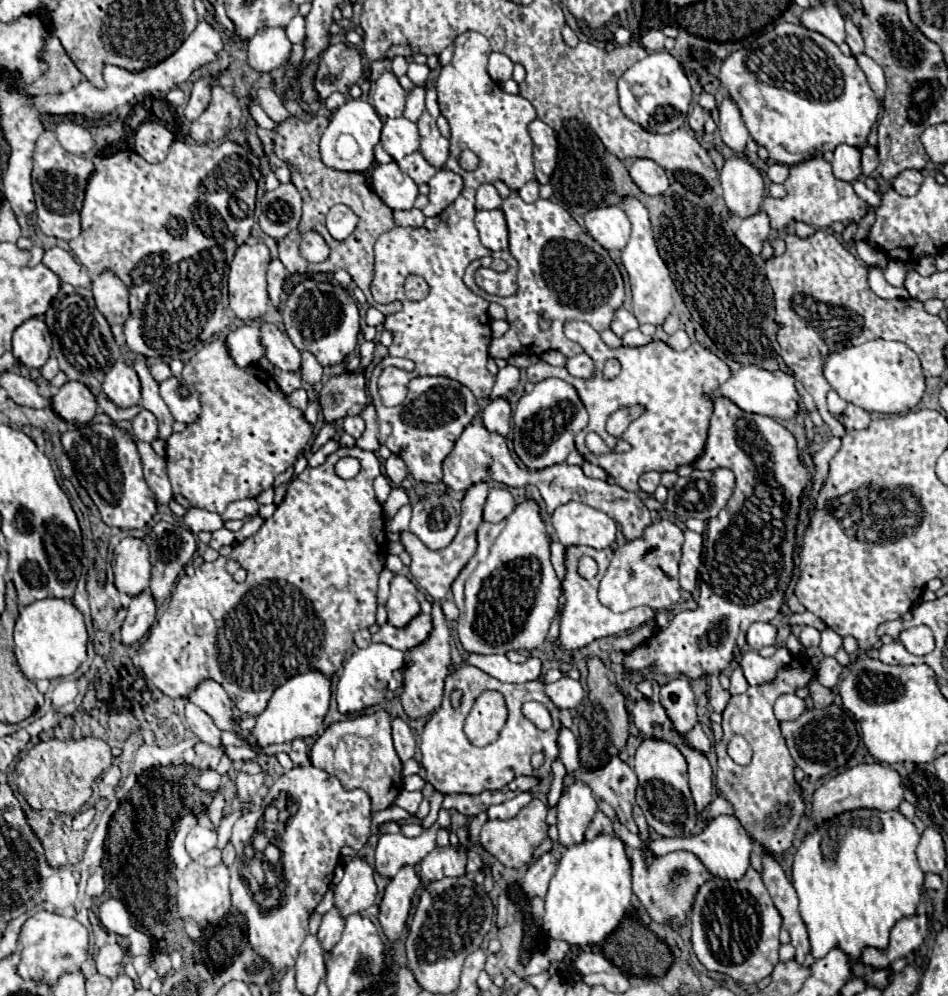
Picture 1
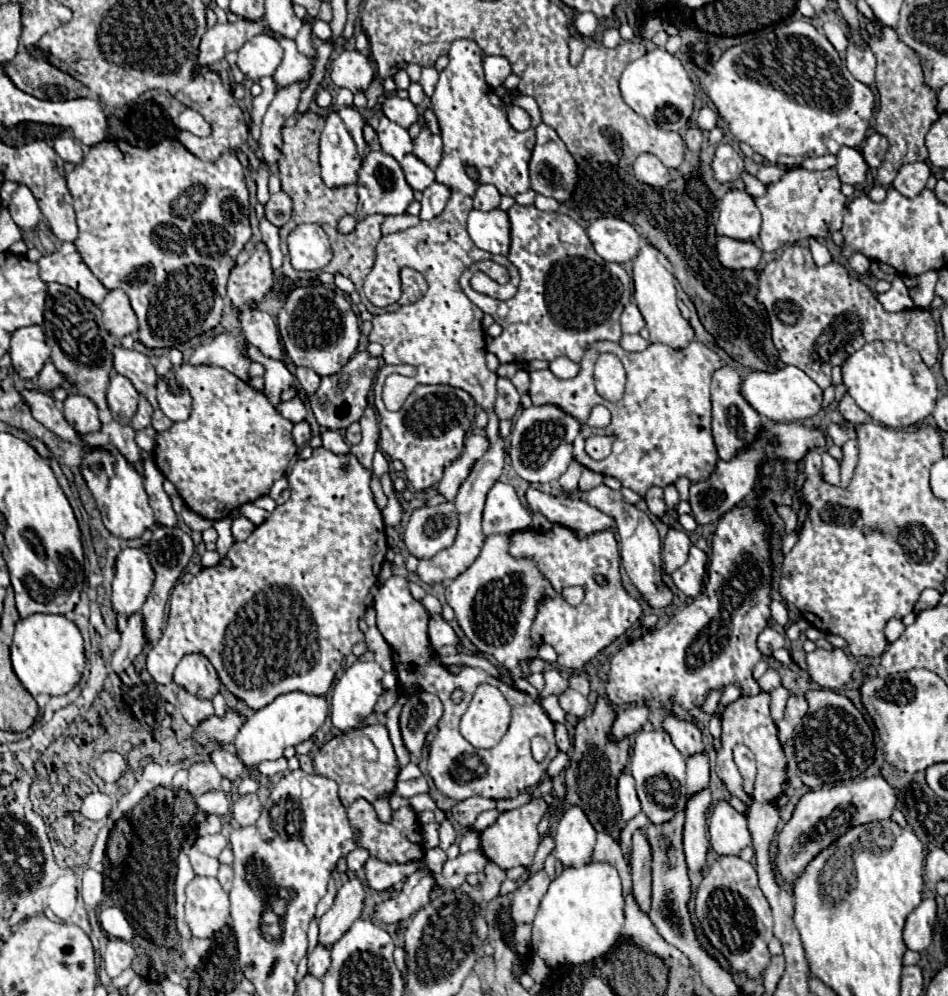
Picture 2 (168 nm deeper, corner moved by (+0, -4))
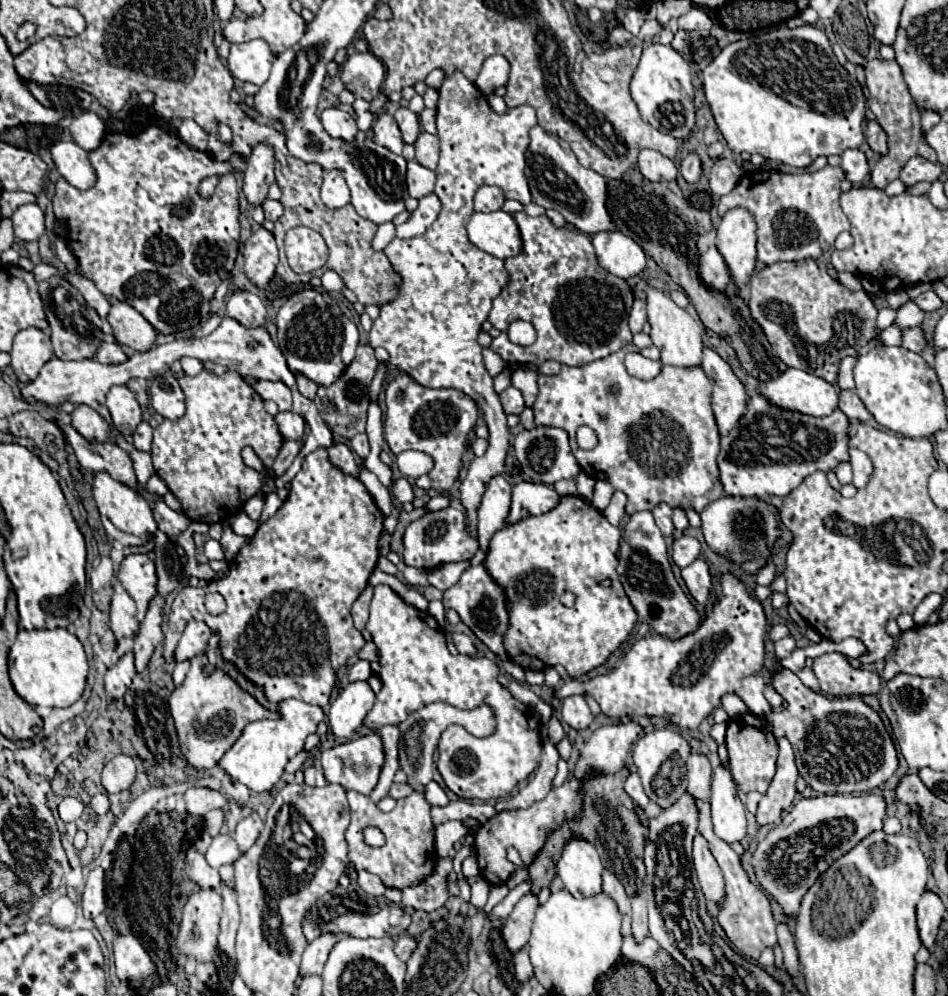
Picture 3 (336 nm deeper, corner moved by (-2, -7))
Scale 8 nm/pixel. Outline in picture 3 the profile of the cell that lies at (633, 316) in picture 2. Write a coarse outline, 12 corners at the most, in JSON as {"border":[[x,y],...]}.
{"border":[[636,299],[630,311],[630,331],[646,323],[646,303]]}

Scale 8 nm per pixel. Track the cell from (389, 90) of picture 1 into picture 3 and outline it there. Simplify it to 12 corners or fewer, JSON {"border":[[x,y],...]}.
{"border":[[400,107],[394,115],[404,143],[420,133],[418,117]]}

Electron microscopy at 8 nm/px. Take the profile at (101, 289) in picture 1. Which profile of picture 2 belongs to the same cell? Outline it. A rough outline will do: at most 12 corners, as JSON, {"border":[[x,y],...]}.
{"border":[[110,290],[100,304],[104,328],[114,336],[138,330],[124,290]]}

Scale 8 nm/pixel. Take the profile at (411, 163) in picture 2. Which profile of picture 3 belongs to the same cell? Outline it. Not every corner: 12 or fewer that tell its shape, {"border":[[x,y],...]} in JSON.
{"border":[[408,163],[408,195],[422,199],[434,191],[436,173]]}

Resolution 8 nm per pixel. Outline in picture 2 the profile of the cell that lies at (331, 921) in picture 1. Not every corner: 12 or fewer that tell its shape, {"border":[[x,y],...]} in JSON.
{"border":[[318,944],[308,956],[308,972],[322,978],[332,946]]}

